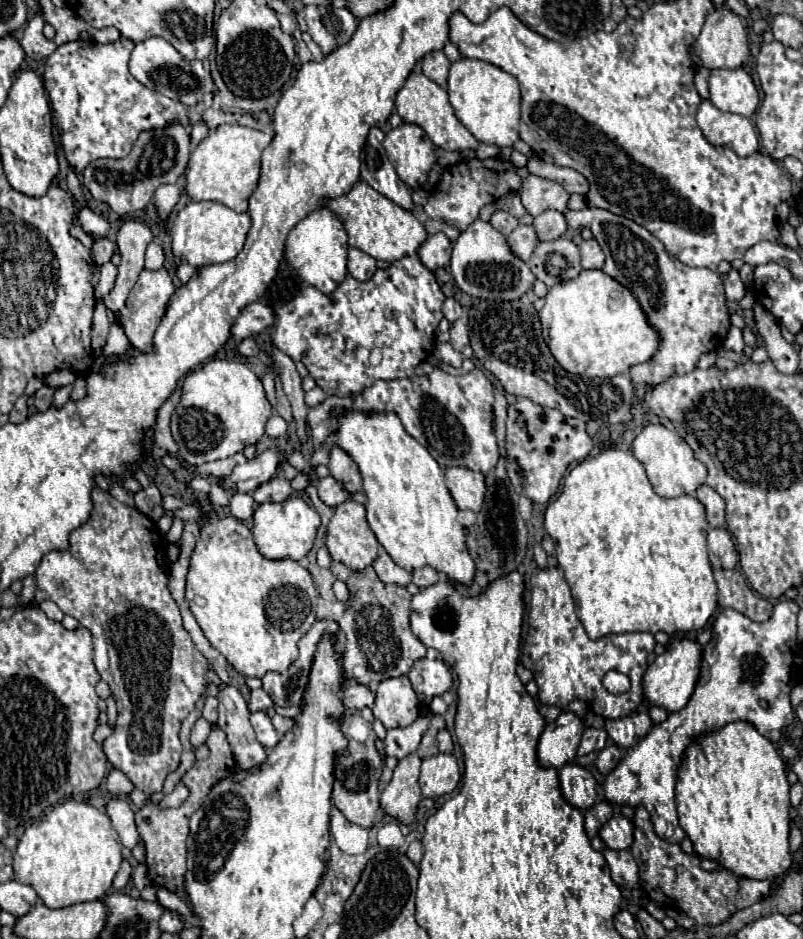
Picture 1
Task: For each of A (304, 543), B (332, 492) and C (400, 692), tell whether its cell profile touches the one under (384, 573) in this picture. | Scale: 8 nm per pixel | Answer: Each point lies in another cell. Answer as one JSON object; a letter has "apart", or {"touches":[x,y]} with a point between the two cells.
{"A":"apart","B":"apart","C":"apart"}

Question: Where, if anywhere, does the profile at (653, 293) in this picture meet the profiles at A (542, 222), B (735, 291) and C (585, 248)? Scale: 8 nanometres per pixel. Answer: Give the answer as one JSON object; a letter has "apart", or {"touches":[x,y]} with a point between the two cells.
{"A":{"touches":[566,222]},"B":{"touches":[723,290]},"C":{"touches":[601,250]}}

